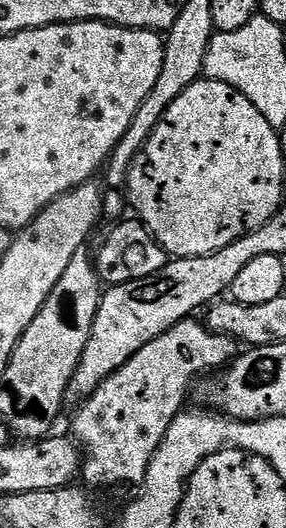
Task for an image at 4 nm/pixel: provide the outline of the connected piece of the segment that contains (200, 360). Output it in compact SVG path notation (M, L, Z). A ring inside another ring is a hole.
M190 319L175 323L171 331L163 331L159 339L151 339L147 347L127 359L127 363L119 367L119 371L112 373L90 397L80 402L78 409L81 410L73 417L71 433L83 454L84 484L94 490L117 489L120 485L140 487L145 481L159 443L163 443L167 435L169 425L186 408L185 396L188 395L193 380L212 369L224 370L238 353L239 345L233 338L224 337L222 333L213 333L202 322L200 325L197 319Z

